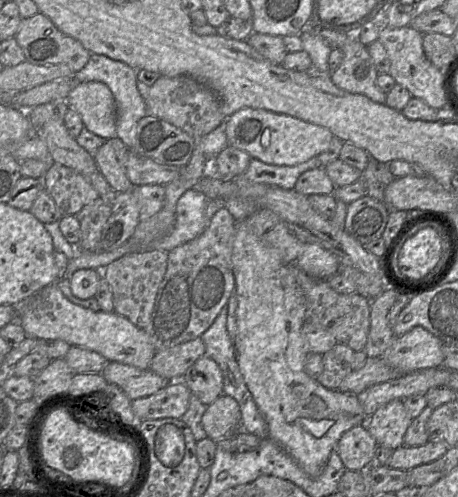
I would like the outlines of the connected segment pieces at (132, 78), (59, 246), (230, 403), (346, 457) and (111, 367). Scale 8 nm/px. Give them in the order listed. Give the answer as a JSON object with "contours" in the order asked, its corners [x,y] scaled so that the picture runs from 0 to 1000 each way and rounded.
{"contours":[[[[199,109],[188,131],[162,147],[159,157],[166,167],[221,165],[242,181],[253,211],[253,272],[279,298],[288,298],[301,245],[323,231],[317,201],[299,177],[299,141],[271,125],[242,119],[229,111]]],[[[129,445],[96,449],[94,453],[114,477],[118,501],[133,505],[151,521],[140,549],[140,559],[148,559],[151,563],[159,549],[172,541],[223,545],[249,523],[279,509],[288,509],[288,497],[277,485],[238,507],[197,507],[166,501],[166,497],[153,491],[138,475],[129,459]]],[[[485,793],[452,817],[441,843],[452,879],[467,887],[509,877],[526,861],[526,827],[515,805]]],[[[799,853],[755,867],[738,887],[736,909],[758,946],[797,948],[817,932],[823,889]]],[[[238,728],[221,753],[234,771],[260,777],[286,805],[328,797],[371,769],[328,742],[260,728]]]]}

